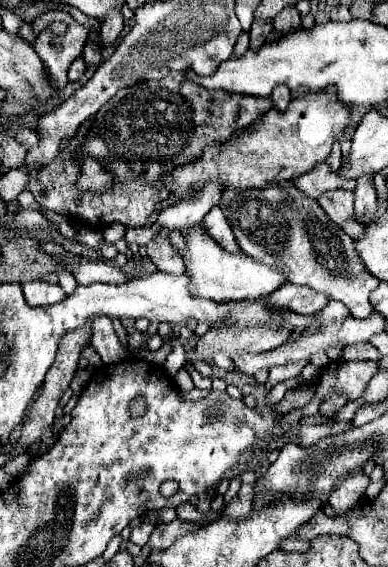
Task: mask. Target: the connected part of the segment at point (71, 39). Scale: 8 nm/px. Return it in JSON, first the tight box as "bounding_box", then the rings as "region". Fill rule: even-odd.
{"bounding_box":[31,20,91,92],"region":[[[71,20],[67,22],[67,30],[63,34],[55,34],[51,26],[47,26],[37,36],[35,44],[31,44],[35,46],[35,52],[45,64],[45,72],[53,92],[59,92],[67,86],[67,70],[71,62],[75,62],[81,56],[89,34],[91,28],[79,26],[75,20]]]}

